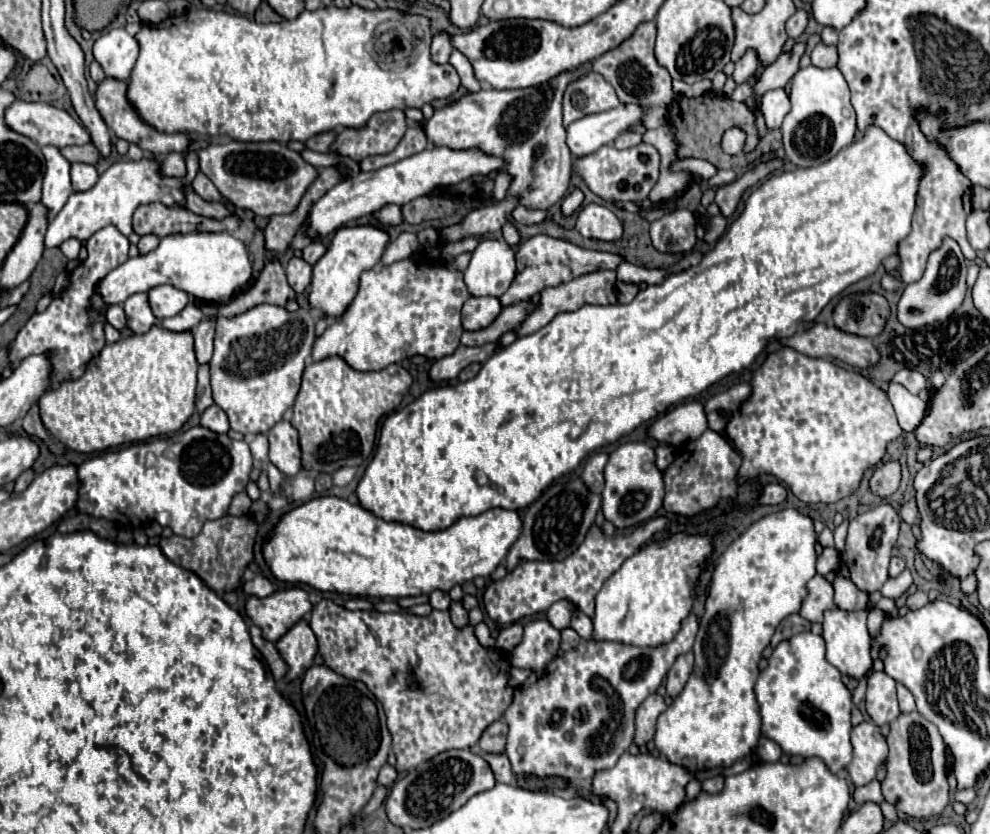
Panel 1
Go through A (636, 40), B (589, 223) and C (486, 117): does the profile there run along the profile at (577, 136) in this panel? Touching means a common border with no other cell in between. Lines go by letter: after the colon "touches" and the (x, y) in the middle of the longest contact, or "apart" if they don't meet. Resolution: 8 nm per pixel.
A: touches (635, 104)
B: apart
C: touches (567, 143)

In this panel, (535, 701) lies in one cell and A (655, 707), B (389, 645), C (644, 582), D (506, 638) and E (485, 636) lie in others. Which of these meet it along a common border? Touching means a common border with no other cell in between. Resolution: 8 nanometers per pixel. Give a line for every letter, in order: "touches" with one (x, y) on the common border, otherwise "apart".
A: touches (635, 714)
B: touches (510, 704)
C: touches (643, 646)
D: apart
E: apart

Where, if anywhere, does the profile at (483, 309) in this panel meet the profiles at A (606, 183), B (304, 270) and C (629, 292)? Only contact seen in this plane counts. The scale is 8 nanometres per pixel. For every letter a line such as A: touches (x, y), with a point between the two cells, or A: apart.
A: apart
B: apart
C: apart

